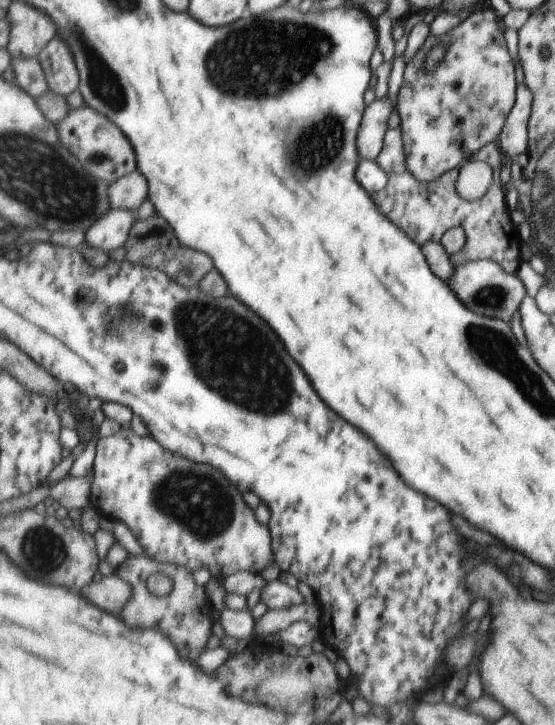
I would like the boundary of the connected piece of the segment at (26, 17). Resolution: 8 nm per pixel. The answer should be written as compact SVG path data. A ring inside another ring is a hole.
M12 2L8 19L12 24L8 49L13 58L39 57L59 36L60 30L52 18L26 2Z

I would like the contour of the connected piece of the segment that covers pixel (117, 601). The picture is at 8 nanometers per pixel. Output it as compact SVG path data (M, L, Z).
M114 572L103 577L100 582L92 582L84 594L88 594L92 602L104 606L106 610L116 610L116 614L120 614L134 597L134 589L132 583L128 584Z

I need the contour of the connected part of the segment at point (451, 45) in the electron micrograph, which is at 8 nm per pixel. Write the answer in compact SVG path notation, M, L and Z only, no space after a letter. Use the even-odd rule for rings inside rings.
M492 6L472 12L446 34L430 34L414 58L405 63L396 110L400 116L407 167L418 182L435 181L455 167L474 160L483 146L500 142L516 104L520 72L516 72L516 58L510 58L508 52L504 18L496 16ZM444 42L444 60L426 72L426 54Z

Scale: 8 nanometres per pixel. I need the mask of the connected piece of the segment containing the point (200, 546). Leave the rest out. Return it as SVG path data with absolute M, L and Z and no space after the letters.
M129 428L120 430L109 437L99 438L92 472L95 474L93 478L94 498L98 498L102 510L104 510L108 516L114 516L118 521L125 523L133 531L133 534L143 547L144 552L158 562L162 562L162 564L177 564L178 566L188 567L190 570L208 568L213 577L221 580L225 580L228 576L232 576L232 574L236 574L236 572L240 572L241 570L262 574L265 568L268 568L270 564L274 563L272 562L272 558L275 558L275 556L272 556L272 548L274 547L272 526L264 526L264 524L258 522L256 512L246 504L244 494L242 494L218 468L192 462L192 459L164 448L164 446L156 440L154 435L140 436L140 434L136 434L134 430Z

